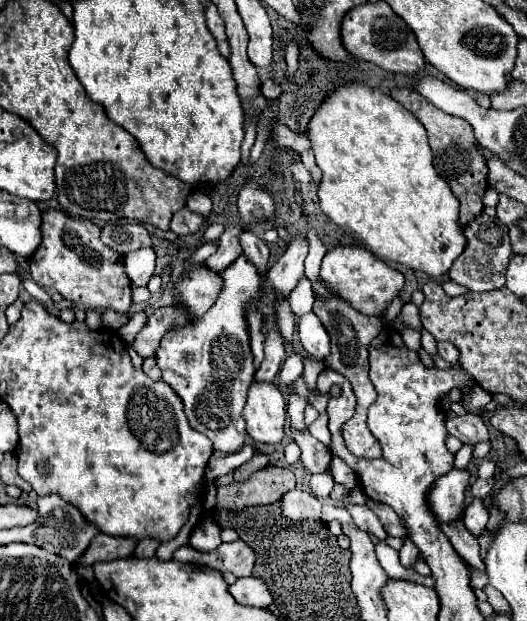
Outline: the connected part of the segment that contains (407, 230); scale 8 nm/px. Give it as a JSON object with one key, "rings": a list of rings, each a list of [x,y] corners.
{"rings":[[[351,84],[331,92],[315,110],[307,136],[313,142],[317,166],[323,170],[319,182],[321,210],[383,262],[403,264],[435,280],[447,278],[451,264],[467,246],[467,236],[459,222],[459,200],[455,200],[451,186],[433,168],[433,154],[423,124],[391,96],[365,84]]]}

